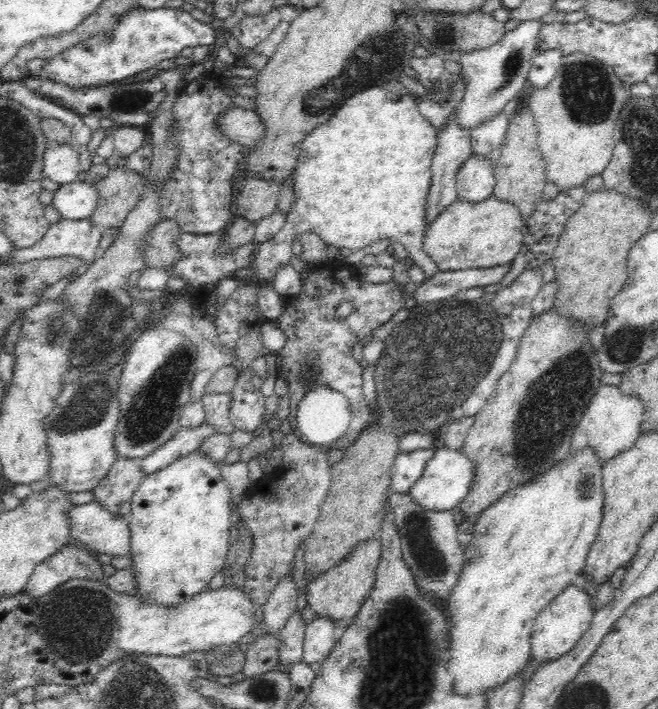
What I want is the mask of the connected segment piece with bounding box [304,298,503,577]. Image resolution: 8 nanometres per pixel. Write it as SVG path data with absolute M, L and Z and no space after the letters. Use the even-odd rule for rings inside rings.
M448 298L436 303L416 304L409 309L408 316L405 320L394 324L393 331L391 331L385 338L384 352L382 352L380 360L377 360L375 365L376 403L374 404L374 409L372 409L372 413L374 413L374 422L370 422L370 424L368 424L368 426L366 426L366 428L356 436L356 440L354 440L350 446L345 448L342 459L331 465L331 483L328 488L328 492L326 492L326 498L324 498L324 502L320 504L320 514L318 514L318 520L314 522L312 532L310 532L310 536L308 536L307 540L304 542L305 568L311 570L315 574L315 577L332 568L334 564L338 564L340 560L344 559L344 556L348 556L348 554L350 554L350 550L352 550L358 542L362 542L362 540L370 540L370 538L376 538L376 536L381 536L381 528L386 514L385 510L390 508L389 496L391 494L391 490L389 486L391 485L392 463L401 452L400 438L407 433L416 432L416 430L420 430L420 428L422 428L422 430L439 434L439 432L449 422L449 414L452 412L452 409L463 405L465 400L468 400L468 396L472 394L472 389L476 388L477 381L486 374L490 363L496 356L502 337L503 334L499 322L499 315L496 315L495 310L491 307L491 303L485 303L482 299L458 300L456 298Z

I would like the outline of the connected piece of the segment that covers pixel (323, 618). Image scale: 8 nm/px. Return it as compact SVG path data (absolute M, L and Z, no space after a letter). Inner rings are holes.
M316 615L312 622L307 624L303 644L303 658L306 663L316 668L330 655L336 642L335 630L335 622L328 615Z

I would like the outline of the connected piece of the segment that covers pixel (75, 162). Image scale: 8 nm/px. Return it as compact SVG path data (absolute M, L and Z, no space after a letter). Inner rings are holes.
M48 144L43 155L43 176L64 185L78 180L78 175L83 170L78 154L70 144Z

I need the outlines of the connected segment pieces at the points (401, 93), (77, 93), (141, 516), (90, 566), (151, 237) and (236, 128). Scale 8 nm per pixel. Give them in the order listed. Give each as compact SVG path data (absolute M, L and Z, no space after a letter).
M397 79L380 86L355 92L336 114L314 128L302 142L302 152L294 168L295 199L286 222L270 240L260 243L251 272L261 280L271 279L282 266L291 265L291 244L304 232L315 232L326 244L341 248L360 249L382 239L399 242L410 259L425 272L425 277L438 272L432 257L424 252L423 238L427 229L426 196L430 190L430 164L437 148L438 130L419 112L418 99Z
M26 76L21 81L26 88L54 100L60 106L73 108L78 115L94 116L100 119L108 118L117 126L132 125L142 128L142 126L149 124L148 121L152 118L151 114L164 100L164 83L159 76L132 83L122 83L120 80L120 82L106 84L106 86L86 86L86 88L74 88L69 84L38 76Z
M199 448L148 473L133 494L129 529L131 530L132 567L137 598L171 608L191 600L206 588L210 578L223 570L230 546L231 492L219 466Z
M67 543L36 566L23 590L32 597L40 598L70 578L101 580L102 576L102 564L84 549Z
M162 219L154 225L147 236L146 265L156 270L166 271L180 262L182 252L177 245L180 225L172 219Z
M230 107L220 117L220 129L228 139L247 149L254 150L266 134L262 118L254 110Z

